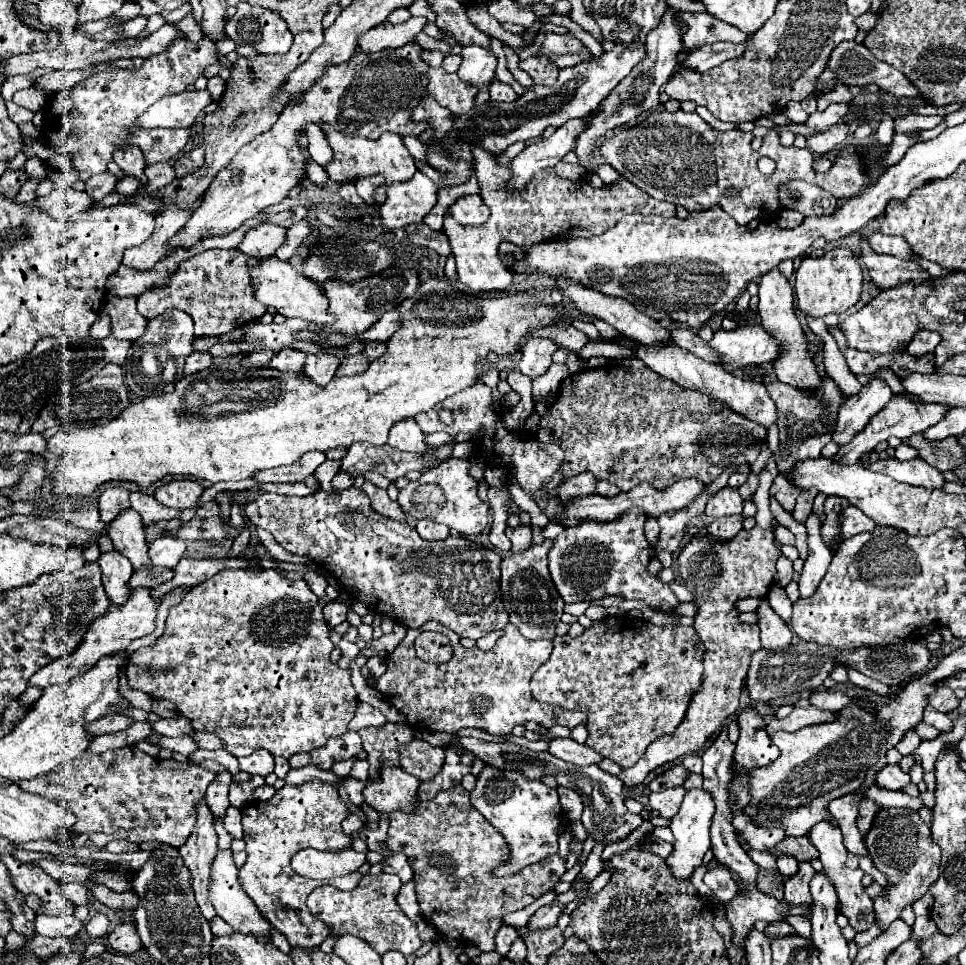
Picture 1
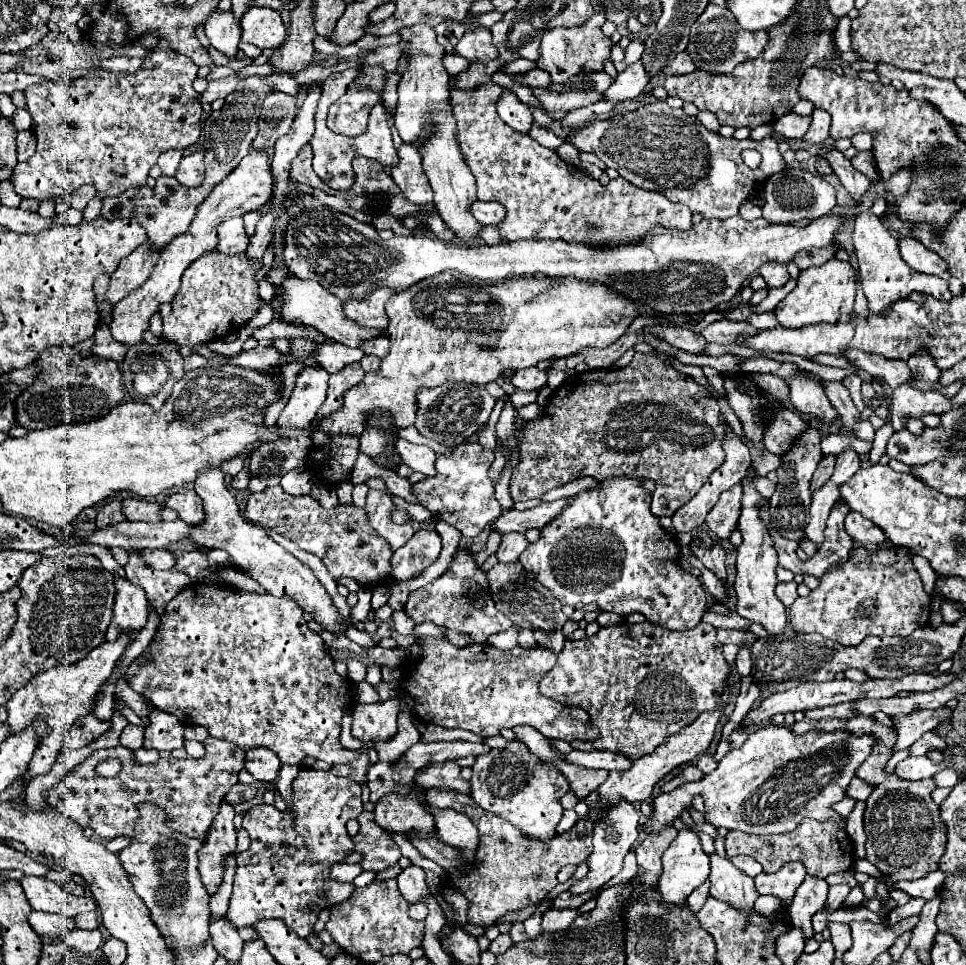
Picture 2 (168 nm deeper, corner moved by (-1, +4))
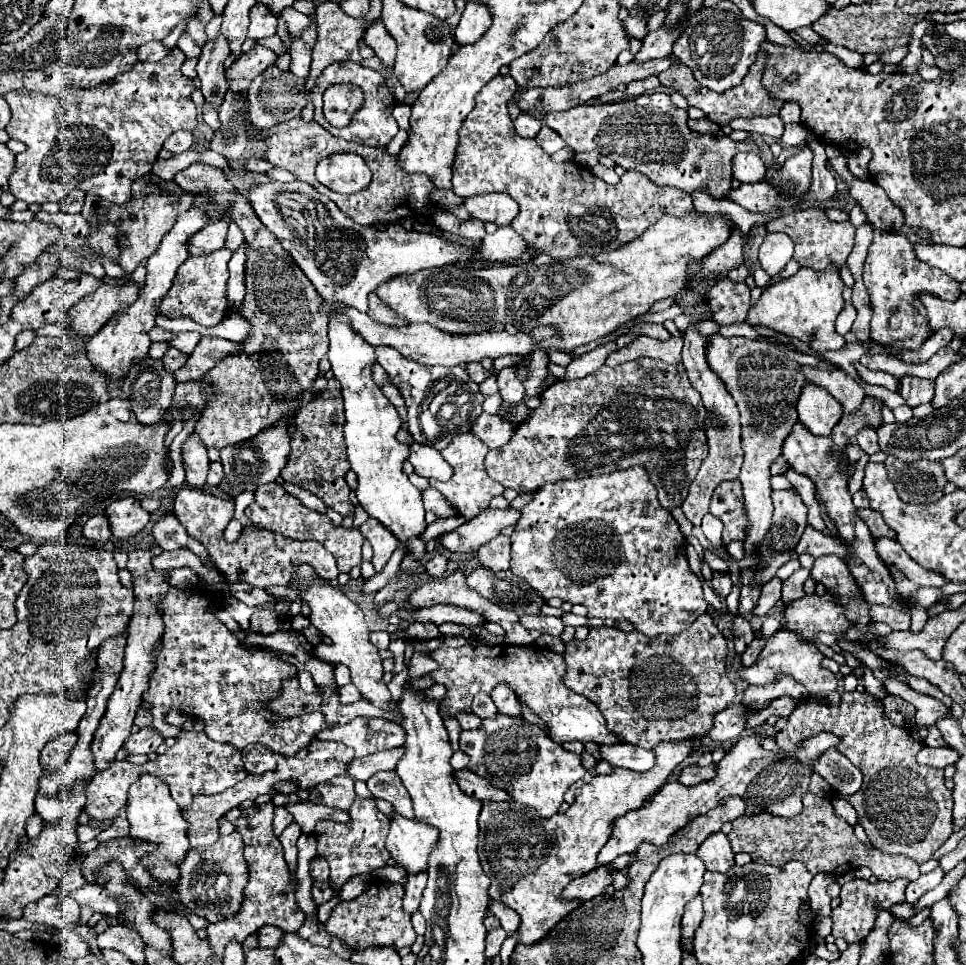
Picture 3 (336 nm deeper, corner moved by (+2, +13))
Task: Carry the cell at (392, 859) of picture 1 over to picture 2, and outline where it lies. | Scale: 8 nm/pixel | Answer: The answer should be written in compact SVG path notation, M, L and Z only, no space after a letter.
M409 866L405 868L399 878L399 892L401 896L409 902L409 904L415 904L415 902L423 902L431 892L429 892L429 886L425 882L425 872L419 868L419 866Z

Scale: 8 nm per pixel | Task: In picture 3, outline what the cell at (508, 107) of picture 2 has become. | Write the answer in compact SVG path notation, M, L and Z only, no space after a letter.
M520 111L520 115L514 119L514 127L516 127L516 133L520 137L534 137L540 131L542 121L536 119L536 117L532 117L526 111Z

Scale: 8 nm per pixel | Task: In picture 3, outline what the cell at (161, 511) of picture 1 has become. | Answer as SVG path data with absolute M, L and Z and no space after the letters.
M136 497L116 499L106 507L106 515L110 519L112 535L118 539L126 539L142 531L150 523L150 513L140 505Z

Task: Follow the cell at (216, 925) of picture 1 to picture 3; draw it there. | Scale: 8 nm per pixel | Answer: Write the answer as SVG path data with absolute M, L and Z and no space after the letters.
M262 927L256 931L258 935L258 945L260 947L276 947L280 943L280 937L282 937L282 931L278 927Z

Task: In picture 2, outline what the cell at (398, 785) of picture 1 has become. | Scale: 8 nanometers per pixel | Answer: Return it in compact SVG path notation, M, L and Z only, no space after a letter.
M417 784L411 786L407 798L401 798L399 794L389 794L375 804L375 822L383 830L403 834L405 838L433 836L433 816L423 808L423 804L417 804L419 796L415 794L415 786Z

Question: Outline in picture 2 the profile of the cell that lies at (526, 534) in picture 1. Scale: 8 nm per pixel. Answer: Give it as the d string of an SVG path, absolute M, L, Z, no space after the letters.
M511 532L511 534L503 534L501 538L501 546L497 548L495 556L499 562L517 562L521 552L525 552L525 548L529 546L525 534L519 532Z

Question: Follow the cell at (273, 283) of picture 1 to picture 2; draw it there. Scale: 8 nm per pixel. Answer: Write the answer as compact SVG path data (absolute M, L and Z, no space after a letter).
M287 278L283 282L281 288L281 298L283 298L283 320L301 320L307 326L313 326L315 330L323 332L323 336L327 336L327 340L331 342L339 342L345 346L353 346L359 348L363 340L371 340L377 336L387 336L385 330L377 330L377 328L363 328L355 322L351 322L345 314L343 314L343 302L333 296L331 292L325 292L327 288L323 288L321 284L313 282L313 280L301 280L301 278Z

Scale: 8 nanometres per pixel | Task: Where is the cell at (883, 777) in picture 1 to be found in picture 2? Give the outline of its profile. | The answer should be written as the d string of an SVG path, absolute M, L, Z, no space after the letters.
M909 756L907 760L897 764L895 772L905 780L925 780L925 778L933 778L937 772L945 768L947 768L945 762L935 764L927 756Z

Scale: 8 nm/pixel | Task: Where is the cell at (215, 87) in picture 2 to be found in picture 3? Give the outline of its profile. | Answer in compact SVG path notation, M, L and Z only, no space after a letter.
M254 45L252 51L244 53L242 57L238 57L228 69L226 69L226 79L234 81L234 79L256 79L266 67L270 67L276 61L276 53L268 47L260 47Z

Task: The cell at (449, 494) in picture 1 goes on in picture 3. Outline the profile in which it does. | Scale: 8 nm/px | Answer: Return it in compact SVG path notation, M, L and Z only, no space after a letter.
M462 433L462 435L454 437L448 443L448 447L444 447L440 453L452 465L454 475L452 475L450 481L430 479L428 483L430 483L430 487L438 489L450 501L450 505L458 509L458 515L462 515L466 521L476 517L480 511L488 509L492 497L504 493L504 487L500 483L492 481L486 473L486 469L484 469L484 459L486 459L486 453L488 453L488 445L482 443L478 437L474 437L472 433Z

